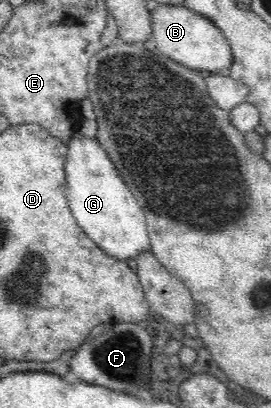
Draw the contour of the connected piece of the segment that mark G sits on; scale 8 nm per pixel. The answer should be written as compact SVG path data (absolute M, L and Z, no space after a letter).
M77 130L71 134L66 145L67 199L77 223L105 254L123 262L137 260L139 254L150 250L146 214L138 200L96 139L84 136Z

